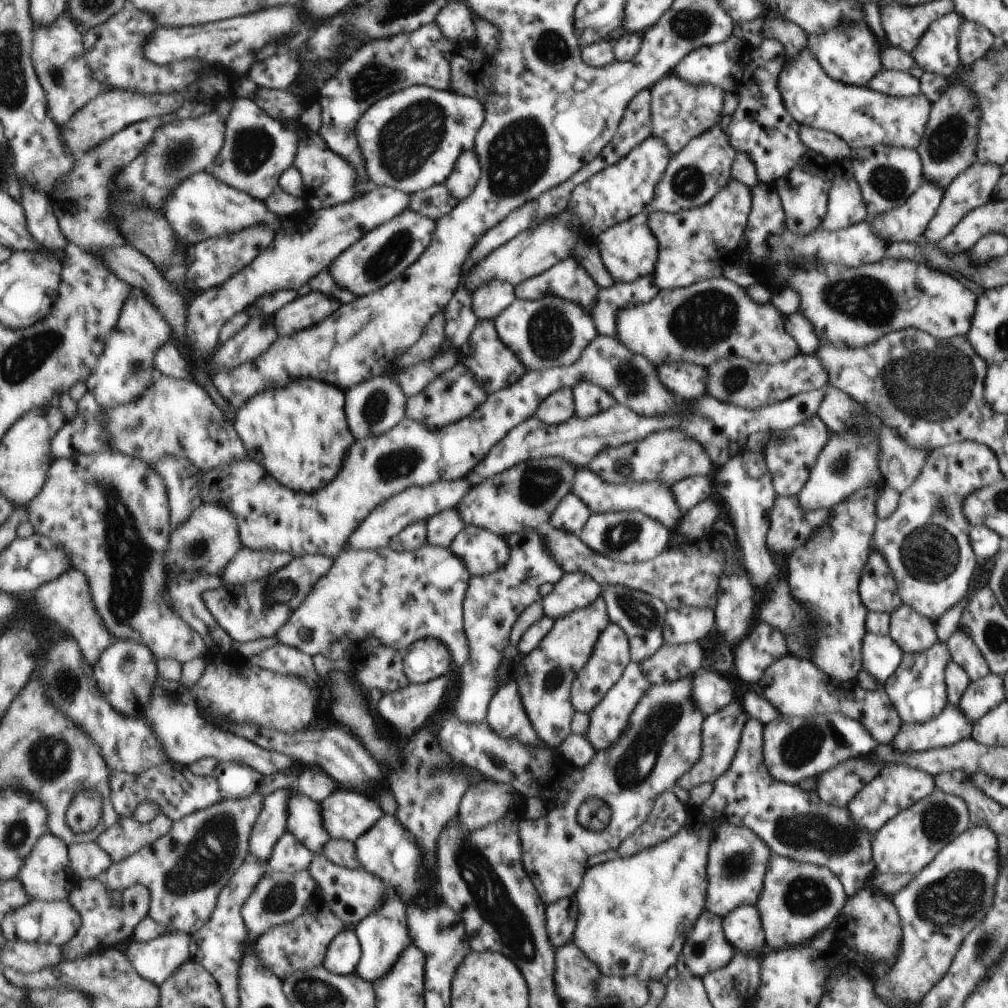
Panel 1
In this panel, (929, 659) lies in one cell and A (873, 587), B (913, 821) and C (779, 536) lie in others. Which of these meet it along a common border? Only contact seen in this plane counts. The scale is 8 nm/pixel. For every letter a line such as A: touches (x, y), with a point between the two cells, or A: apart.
A: apart
B: apart
C: apart

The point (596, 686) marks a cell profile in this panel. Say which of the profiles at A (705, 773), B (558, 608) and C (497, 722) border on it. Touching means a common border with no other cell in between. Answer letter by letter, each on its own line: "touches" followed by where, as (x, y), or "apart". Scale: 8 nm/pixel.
A: apart
B: apart
C: apart

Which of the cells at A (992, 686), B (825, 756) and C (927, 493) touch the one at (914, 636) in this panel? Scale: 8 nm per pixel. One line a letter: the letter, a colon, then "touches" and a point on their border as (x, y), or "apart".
A: apart
B: apart
C: touches (918, 612)

